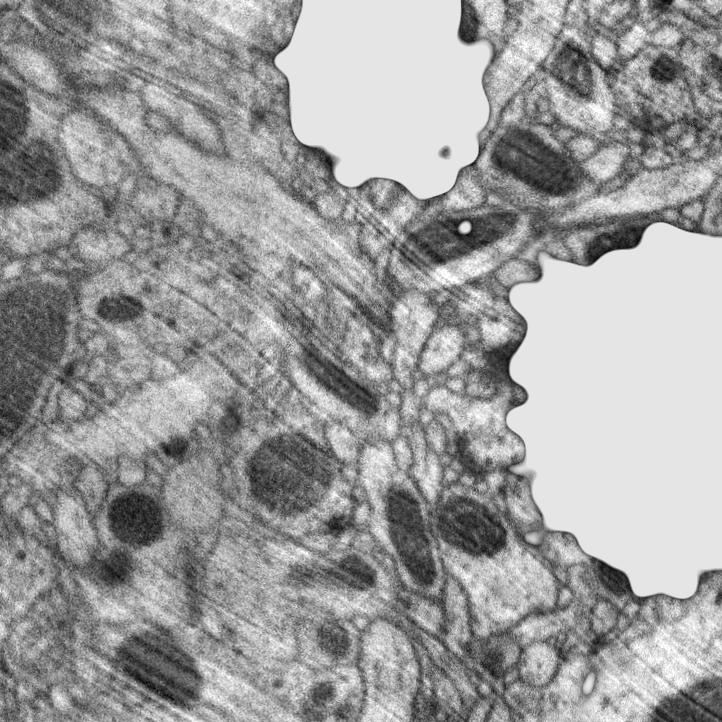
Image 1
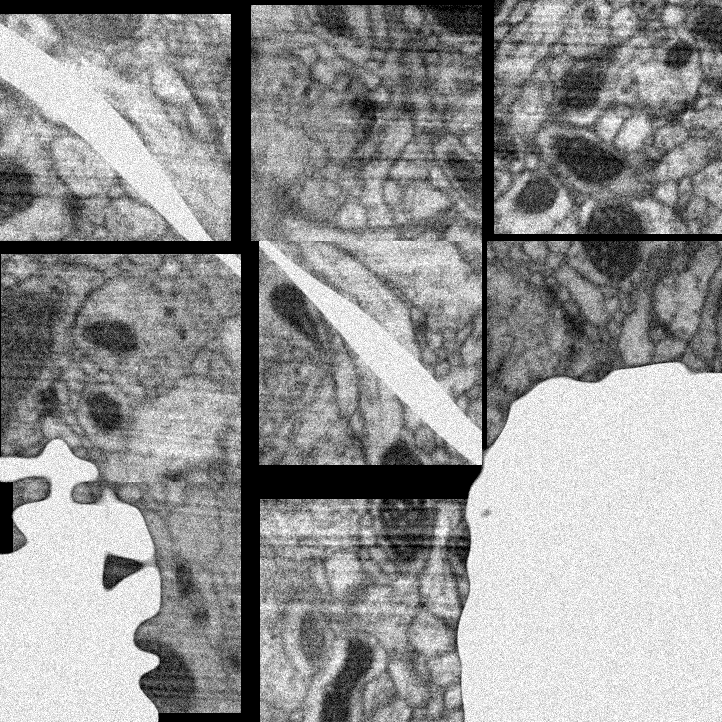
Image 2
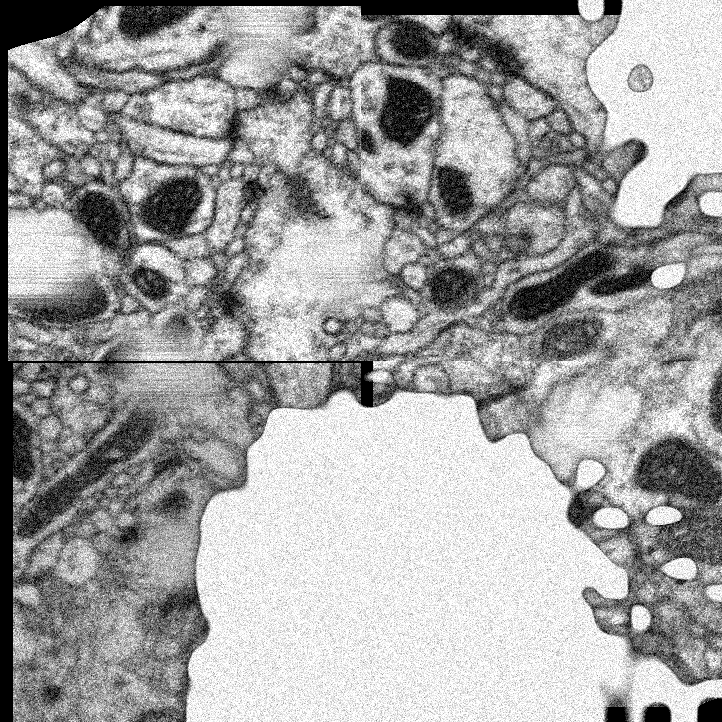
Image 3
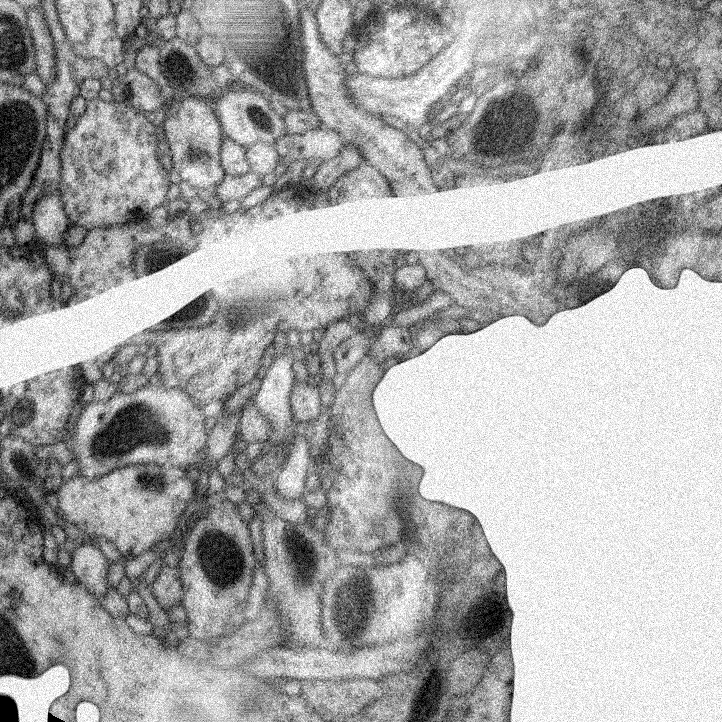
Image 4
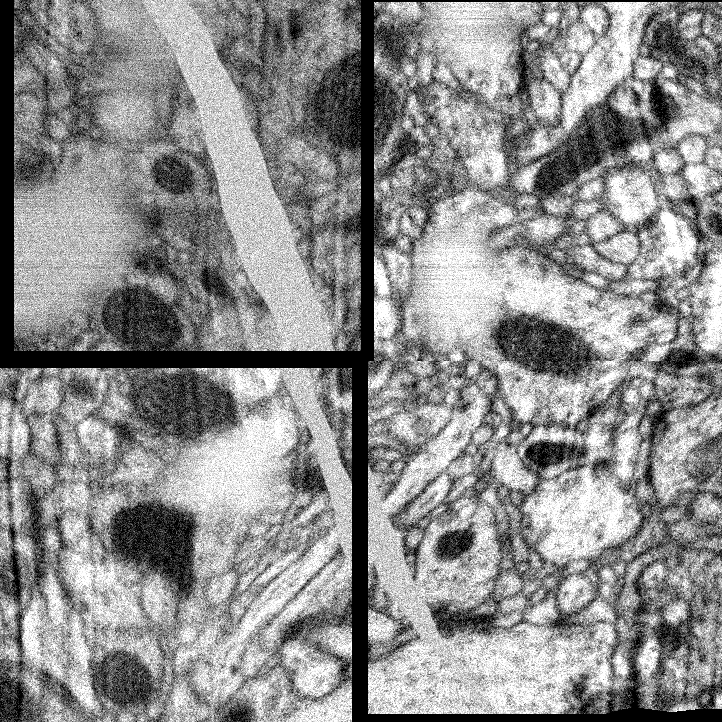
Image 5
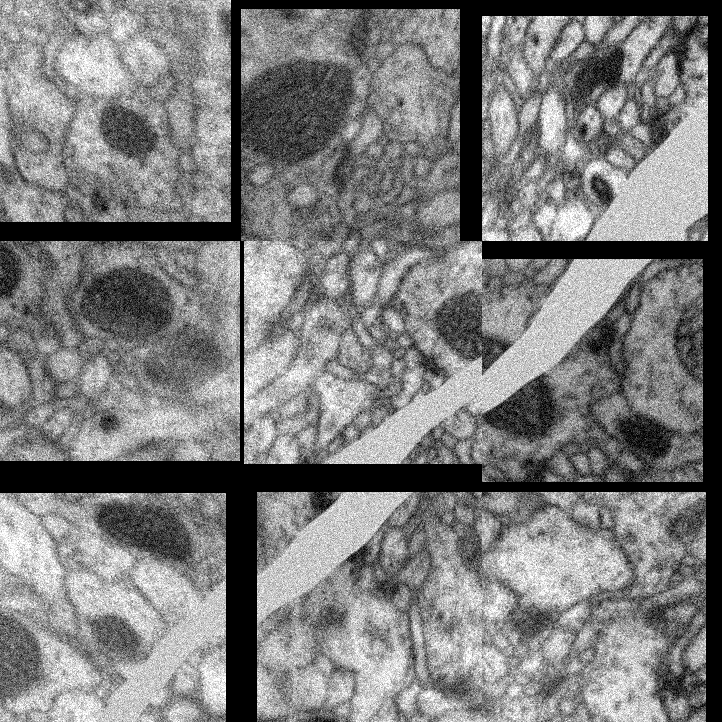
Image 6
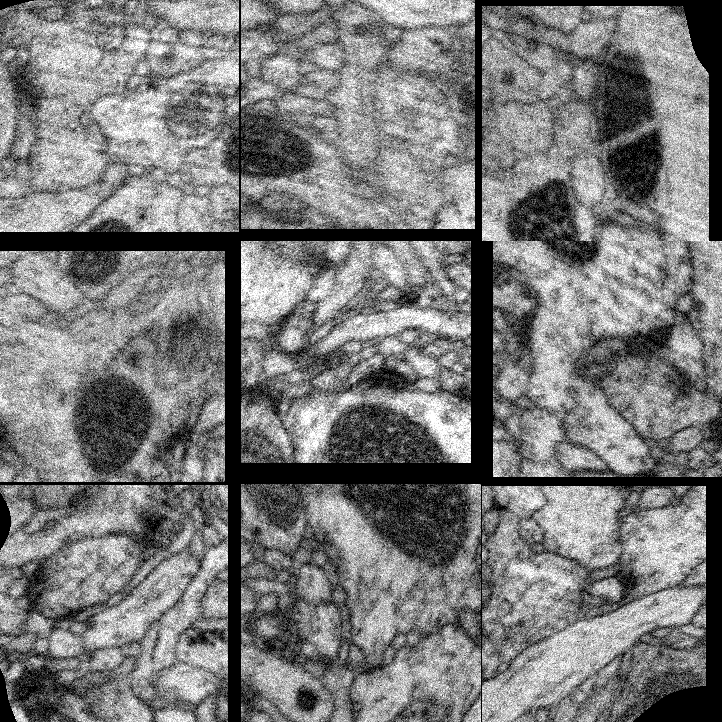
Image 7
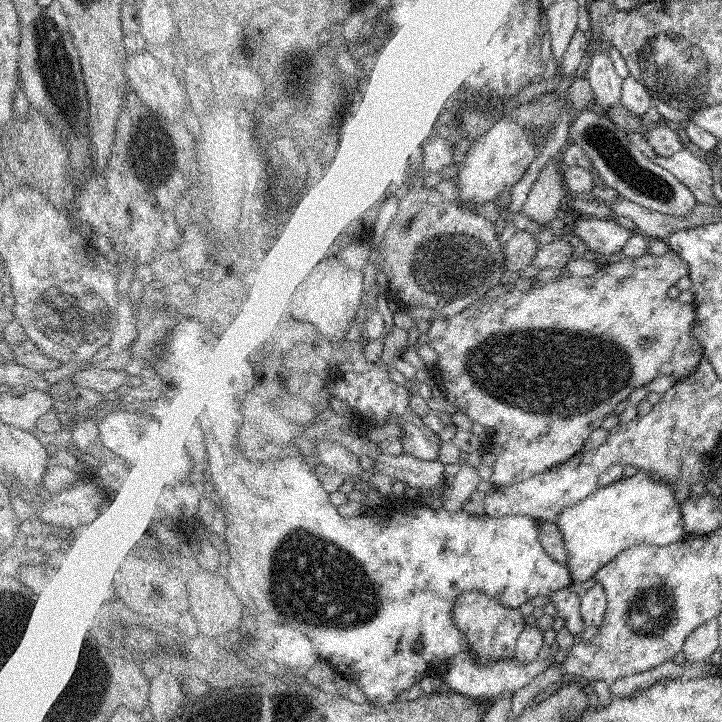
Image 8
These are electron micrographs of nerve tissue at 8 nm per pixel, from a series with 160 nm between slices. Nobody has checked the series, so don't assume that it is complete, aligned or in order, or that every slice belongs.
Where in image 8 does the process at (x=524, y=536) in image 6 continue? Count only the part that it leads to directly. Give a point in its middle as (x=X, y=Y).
(x=613, y=519)

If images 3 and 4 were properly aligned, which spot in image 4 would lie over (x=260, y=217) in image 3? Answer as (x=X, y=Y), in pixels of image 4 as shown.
(x=213, y=232)

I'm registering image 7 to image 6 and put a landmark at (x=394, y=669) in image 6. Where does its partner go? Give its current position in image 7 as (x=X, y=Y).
(x=626, y=281)

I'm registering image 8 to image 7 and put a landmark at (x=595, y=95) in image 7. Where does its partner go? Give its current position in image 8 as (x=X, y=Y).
(x=218, y=693)

